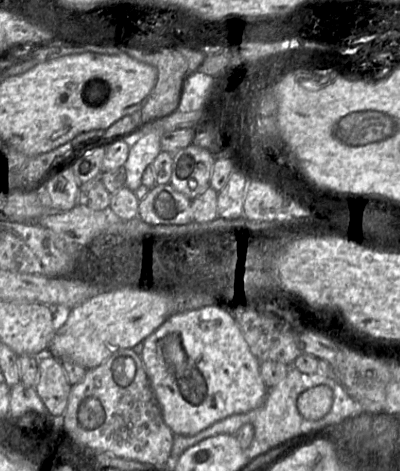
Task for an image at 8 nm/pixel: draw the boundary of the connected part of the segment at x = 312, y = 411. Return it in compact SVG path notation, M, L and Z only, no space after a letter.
M317 385L303 391L297 398L297 409L308 421L325 417L333 405L333 391L326 385Z

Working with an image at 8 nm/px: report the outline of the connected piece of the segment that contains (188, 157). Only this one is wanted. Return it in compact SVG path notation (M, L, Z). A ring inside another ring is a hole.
M195 144L172 155L170 184L176 191L193 200L210 186L216 157L208 149Z

